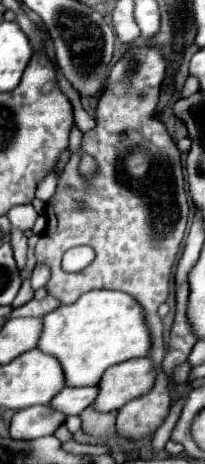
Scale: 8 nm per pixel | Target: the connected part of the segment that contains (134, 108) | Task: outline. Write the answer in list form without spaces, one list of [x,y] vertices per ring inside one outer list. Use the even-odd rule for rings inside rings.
[[[129,48],[117,62],[99,96],[97,126],[83,132],[81,152],[95,158],[97,174],[85,180],[79,174],[79,156],[71,154],[59,178],[57,192],[47,202],[47,228],[35,246],[37,264],[45,264],[51,270],[51,280],[45,284],[45,290],[49,288],[47,294],[59,300],[59,304],[73,304],[89,290],[107,288],[133,294],[145,310],[153,336],[149,358],[159,372],[149,394],[131,400],[119,410],[117,432],[129,440],[153,434],[165,422],[171,406],[167,378],[161,370],[165,346],[163,322],[157,308],[169,296],[171,268],[185,234],[189,206],[183,188],[181,154],[165,126],[155,118],[165,76],[165,60],[157,48]],[[81,244],[95,250],[95,260],[81,272],[63,272],[61,258],[65,250]]]

